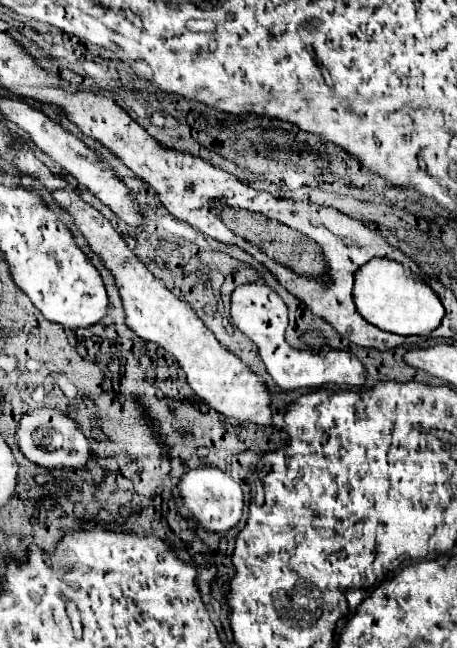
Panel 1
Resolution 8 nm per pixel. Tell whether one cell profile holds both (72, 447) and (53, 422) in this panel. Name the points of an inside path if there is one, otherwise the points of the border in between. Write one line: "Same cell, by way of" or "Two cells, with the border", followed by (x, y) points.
Same cell, by way of (66, 434)

